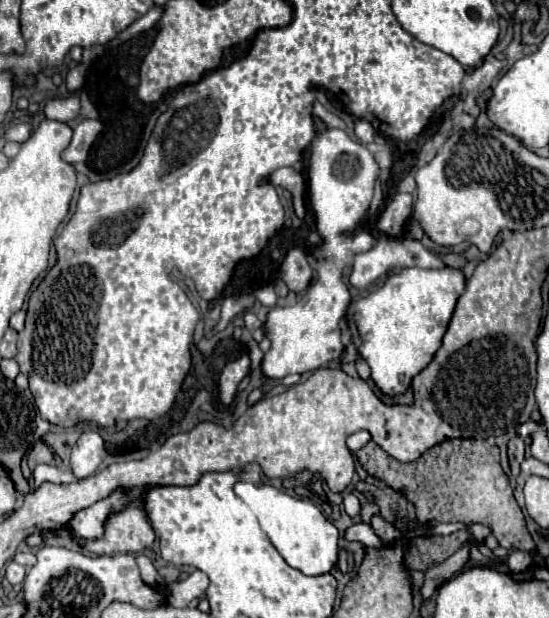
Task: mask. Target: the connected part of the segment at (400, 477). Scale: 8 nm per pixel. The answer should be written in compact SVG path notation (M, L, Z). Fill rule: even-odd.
M451 439L431 447L413 463L401 463L389 457L377 443L369 441L361 447L355 457L363 469L387 481L391 487L401 489L407 499L415 505L419 523L425 521L463 521L463 523L483 523L491 527L493 535L499 539L501 547L533 551L533 539L527 531L527 523L521 507L513 497L507 475L499 465L497 445L475 439Z

